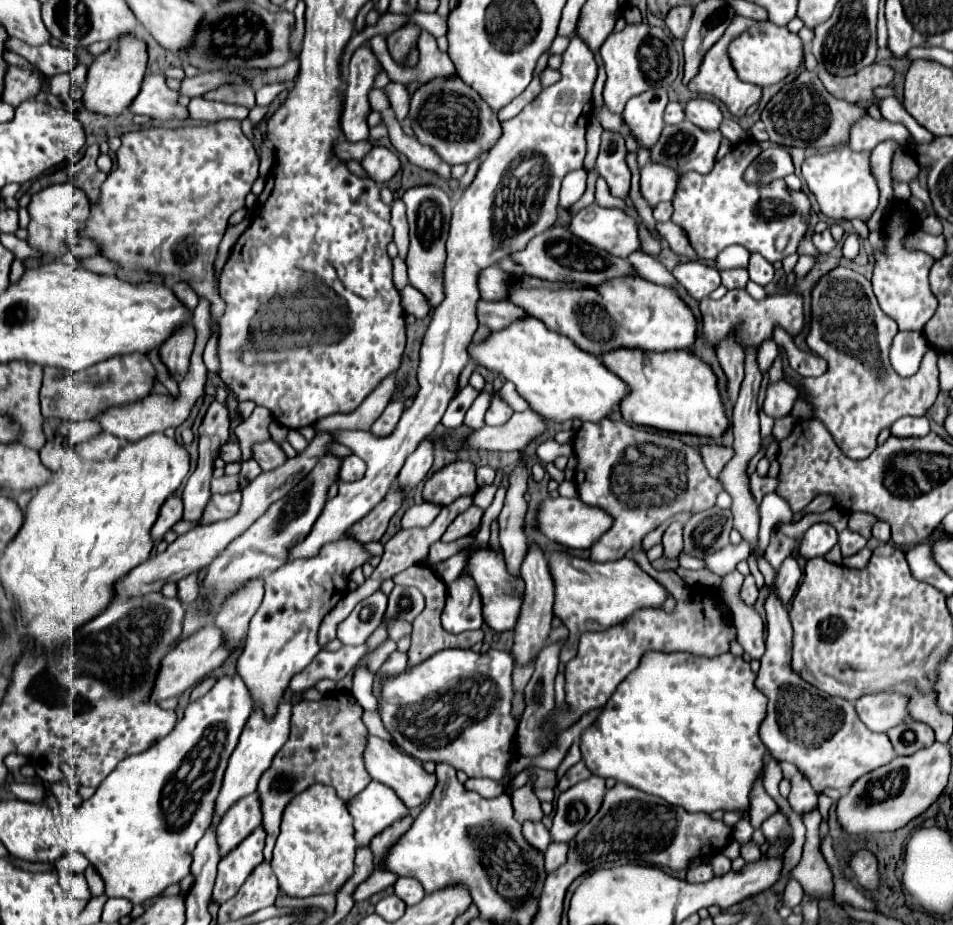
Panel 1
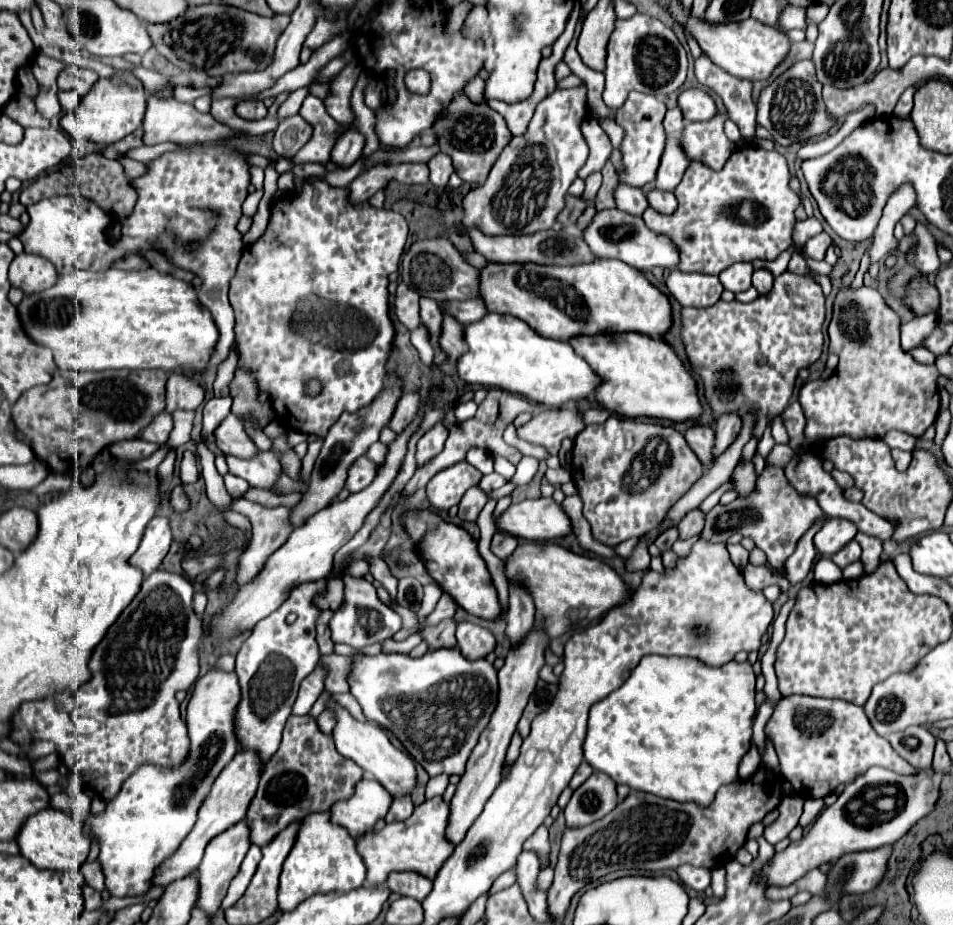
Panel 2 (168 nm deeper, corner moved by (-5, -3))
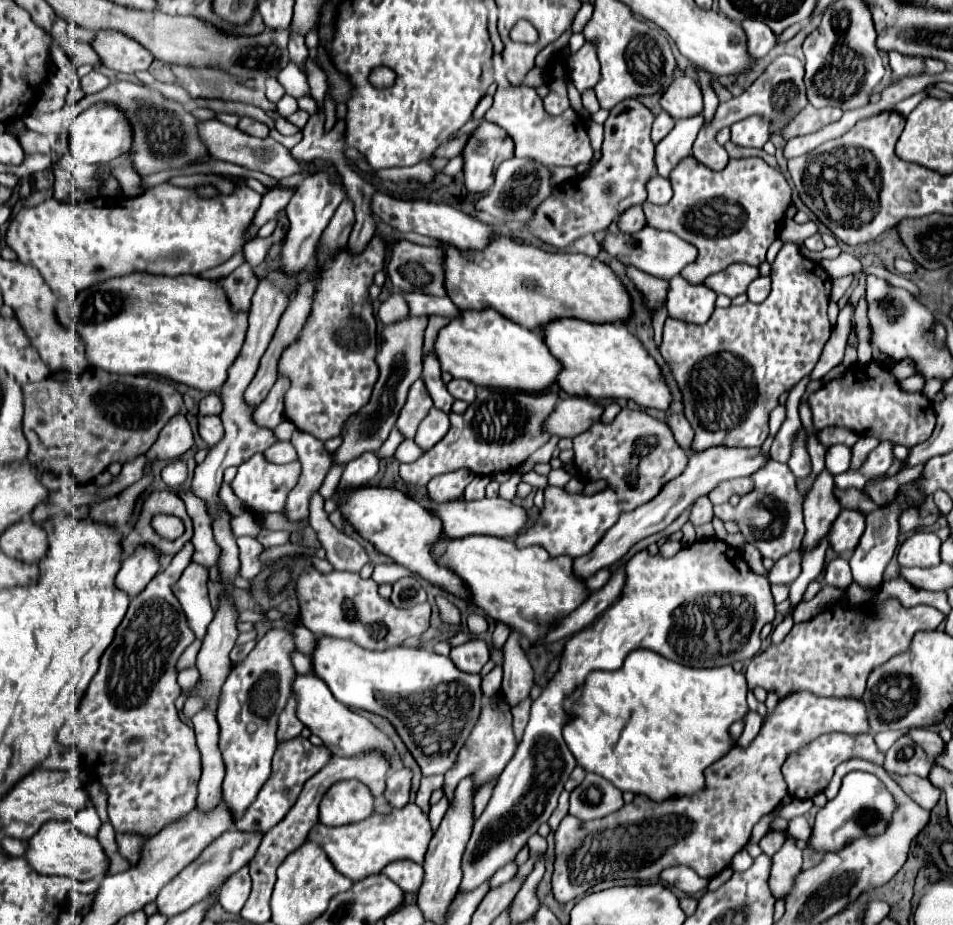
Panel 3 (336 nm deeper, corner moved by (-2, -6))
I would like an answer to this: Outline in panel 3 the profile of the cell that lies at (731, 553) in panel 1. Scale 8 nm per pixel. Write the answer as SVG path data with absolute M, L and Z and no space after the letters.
M718 539L696 541L690 547L680 549L670 559L662 557L660 553L650 555L646 549L638 551L624 567L624 573L626 573L626 583L622 587L620 599L612 607L608 607L590 627L570 637L562 653L560 671L542 689L540 697L532 703L530 721L516 749L516 755L502 771L484 813L474 823L472 837L466 845L466 853L462 859L464 879L460 891L470 891L478 887L486 879L490 879L500 867L512 861L516 853L526 845L528 837L534 835L540 823L548 821L548 817L556 809L558 795L564 789L564 783L570 777L572 769L576 767L576 759L562 739L562 727L568 721L568 713L564 711L564 699L578 685L584 683L590 671L594 669L616 671L622 667L626 655L640 647L652 649L662 657L688 667L722 667L722 665L732 665L736 661L750 661L760 651L762 627L770 623L776 615L776 605L770 593L768 579L754 573L738 549L728 547Z

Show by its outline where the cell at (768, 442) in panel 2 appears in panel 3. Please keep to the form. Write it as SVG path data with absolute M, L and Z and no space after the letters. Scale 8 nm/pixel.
M770 459L768 465L752 475L752 479L756 483L756 489L752 493L742 497L736 507L732 507L730 503L716 505L714 515L722 521L736 521L746 541L752 543L762 553L762 557L778 561L784 553L794 551L802 545L802 535L806 533L802 519L804 499L796 487L796 477L784 463Z

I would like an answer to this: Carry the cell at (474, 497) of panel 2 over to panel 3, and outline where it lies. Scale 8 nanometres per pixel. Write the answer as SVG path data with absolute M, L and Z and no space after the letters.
M476 475L474 479L472 479L472 483L466 487L466 491L464 491L464 499L466 501L474 501L474 499L484 499L484 487L490 483L490 477L480 477L480 475Z

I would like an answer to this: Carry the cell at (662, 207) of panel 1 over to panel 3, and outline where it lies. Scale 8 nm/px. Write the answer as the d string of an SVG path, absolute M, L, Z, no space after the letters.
M652 175L650 181L646 183L646 191L648 191L648 201L656 203L656 205L664 205L672 199L672 187L668 179L662 179L660 175Z

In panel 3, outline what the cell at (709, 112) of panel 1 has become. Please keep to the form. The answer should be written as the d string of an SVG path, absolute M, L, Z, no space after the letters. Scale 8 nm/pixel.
M676 77L658 99L660 107L674 119L702 113L702 91L692 77Z

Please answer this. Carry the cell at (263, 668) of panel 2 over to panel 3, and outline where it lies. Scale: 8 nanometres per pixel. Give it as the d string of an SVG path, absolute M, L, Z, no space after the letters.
M270 629L250 651L250 655L238 663L222 685L218 701L218 723L220 723L220 751L226 765L226 777L222 783L222 797L234 819L240 819L250 803L256 799L262 783L270 777L272 757L276 751L276 727L278 715L286 707L290 697L290 685L294 681L294 667L290 653L294 641L290 631Z

